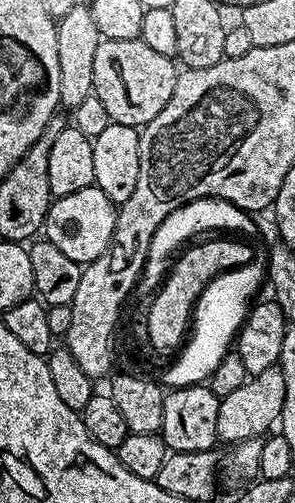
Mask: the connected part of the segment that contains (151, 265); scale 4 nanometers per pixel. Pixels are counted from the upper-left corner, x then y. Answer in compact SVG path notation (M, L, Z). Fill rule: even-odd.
M217 197L195 199L183 207L176 208L160 223L158 230L155 230L155 235L148 244L148 258L145 261L145 269L142 272L142 277L137 280L134 293L145 296L144 298L150 297L160 287L160 283L164 279L167 266L163 262L167 256L181 242L186 243L193 238L191 236L207 230L231 230L233 232L230 233L248 236L247 234L252 233L254 235L256 233L257 224L250 213L225 199Z

